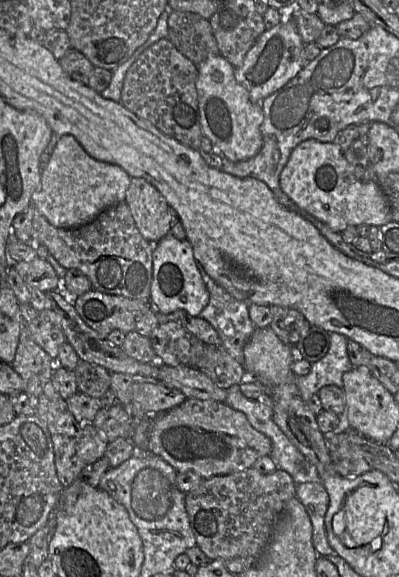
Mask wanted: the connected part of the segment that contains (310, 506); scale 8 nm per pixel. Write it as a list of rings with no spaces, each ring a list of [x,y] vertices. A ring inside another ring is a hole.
[[[320,481],[296,483],[295,497],[310,517],[312,542],[317,554],[320,557],[336,554],[328,542],[325,528],[325,514],[329,505],[329,495],[325,487]]]

